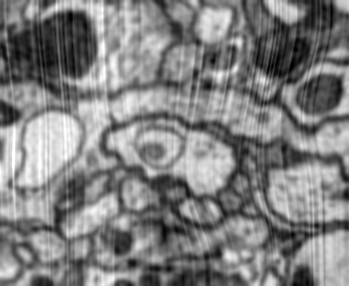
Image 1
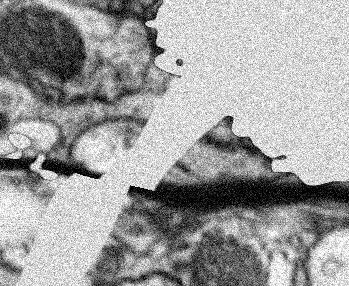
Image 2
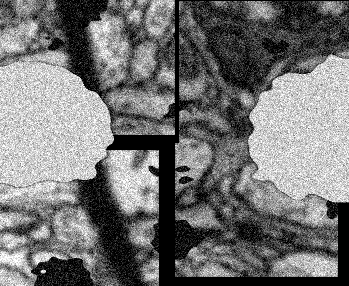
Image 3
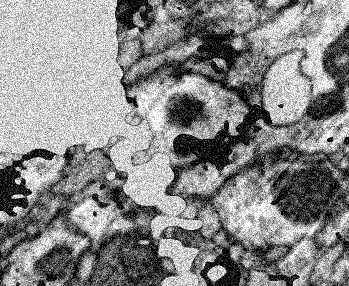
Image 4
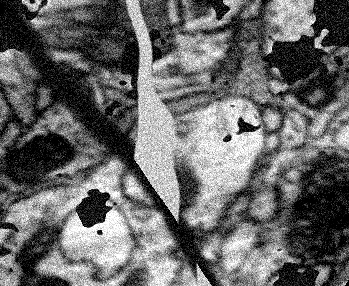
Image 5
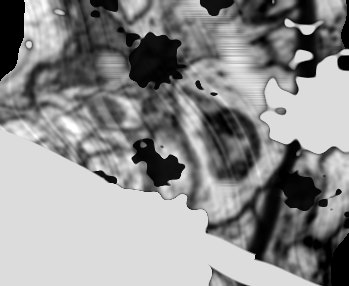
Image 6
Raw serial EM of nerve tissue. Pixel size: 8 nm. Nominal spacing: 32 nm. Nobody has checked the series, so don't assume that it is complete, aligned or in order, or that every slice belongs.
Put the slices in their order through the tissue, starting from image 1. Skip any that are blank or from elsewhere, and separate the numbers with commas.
1, 2, 3, 4, 5, 6

